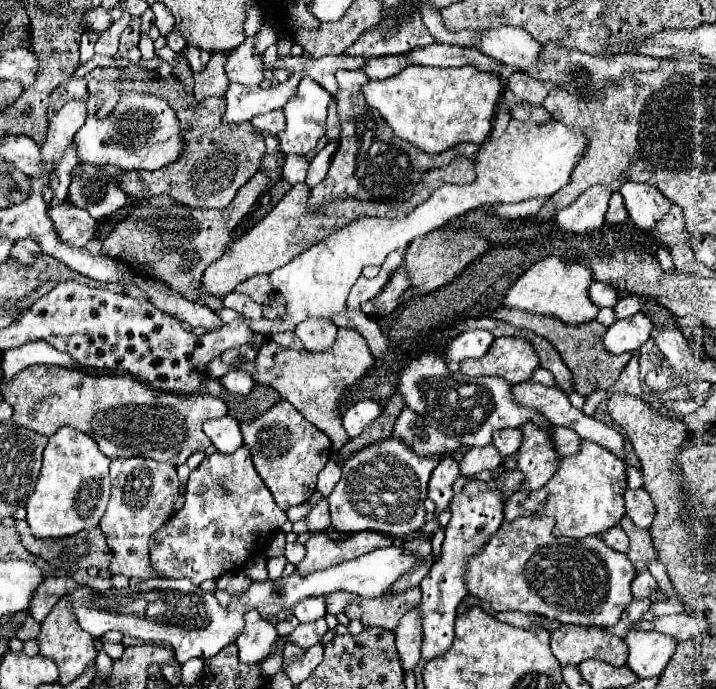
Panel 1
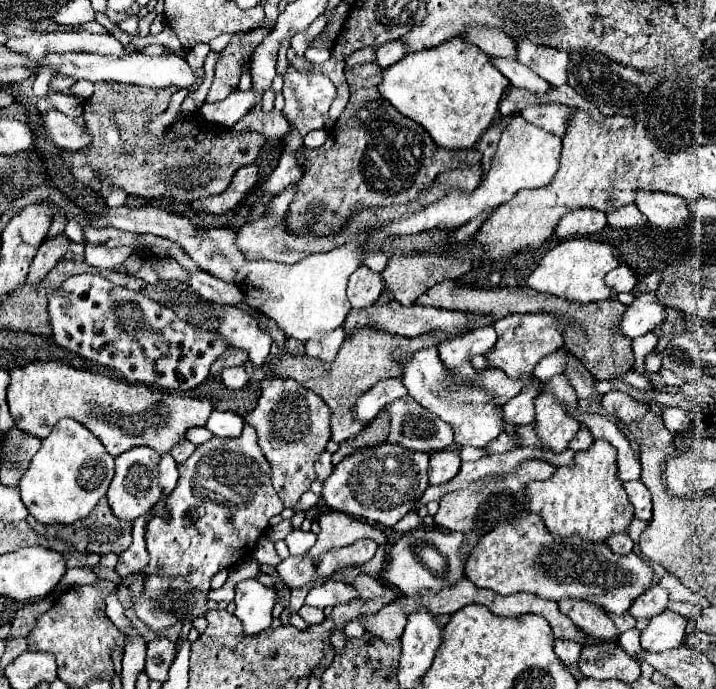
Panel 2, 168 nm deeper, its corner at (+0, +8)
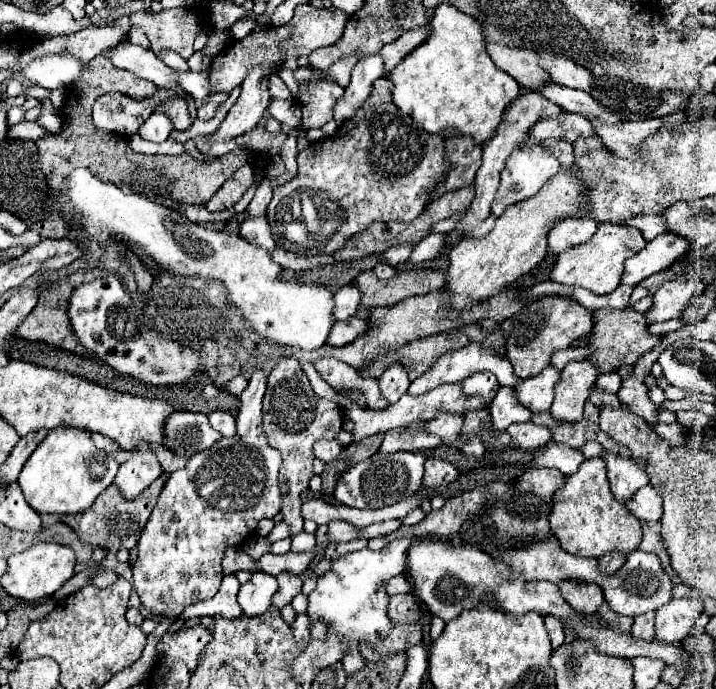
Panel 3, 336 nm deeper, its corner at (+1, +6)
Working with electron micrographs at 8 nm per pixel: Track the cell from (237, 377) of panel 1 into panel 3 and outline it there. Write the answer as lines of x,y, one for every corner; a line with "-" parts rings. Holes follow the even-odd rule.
234,376
234,378
228,382
228,386
226,386
226,388
228,388
228,392
230,392
230,394
240,396
240,394
246,390
246,384
248,384
248,382
246,382
246,378
244,378
244,376

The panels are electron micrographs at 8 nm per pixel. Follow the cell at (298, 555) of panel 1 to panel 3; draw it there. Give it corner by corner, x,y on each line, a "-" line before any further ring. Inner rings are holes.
300,532
292,540
292,552
310,552
314,546
316,546
316,538
314,534
308,532

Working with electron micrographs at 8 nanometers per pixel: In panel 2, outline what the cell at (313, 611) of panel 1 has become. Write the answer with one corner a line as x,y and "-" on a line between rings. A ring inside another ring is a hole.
327,580
325,584
309,590
305,602
309,606
317,606
317,608
327,608
327,606
337,606
337,604
347,604
353,602
357,598
355,588
349,584
341,584
335,580

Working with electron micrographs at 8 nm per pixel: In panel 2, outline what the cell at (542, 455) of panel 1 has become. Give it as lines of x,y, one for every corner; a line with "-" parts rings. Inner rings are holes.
557,374
545,380
547,392
535,400
535,428
543,448
551,452
567,450
567,444
575,438
579,422
571,416
571,408
577,408
577,394
565,374

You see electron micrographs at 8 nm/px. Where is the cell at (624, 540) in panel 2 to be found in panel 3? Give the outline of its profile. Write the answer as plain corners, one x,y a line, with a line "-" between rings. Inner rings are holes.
608,552
608,554
604,554
598,560
598,564
600,564
600,570
604,574
612,574
612,572
616,572
624,564
624,560
626,560
624,554
620,554
620,552

